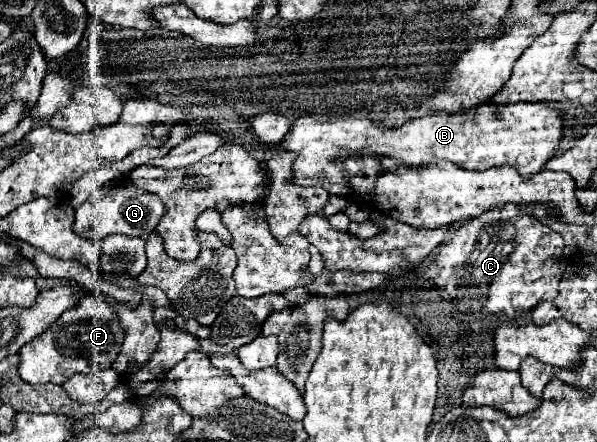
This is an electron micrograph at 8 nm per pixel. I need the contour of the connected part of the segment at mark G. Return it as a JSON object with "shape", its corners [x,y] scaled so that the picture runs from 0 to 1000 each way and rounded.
{"shape":[[[156,437],[146,446],[146,455],[126,473],[126,500],[122,500],[122,523],[132,536],[152,541],[152,545],[169,545],[179,532],[189,527],[206,527],[216,536],[236,536],[243,541],[260,509],[266,505],[266,495],[276,482],[276,464],[273,455],[256,441],[256,437]]]}

